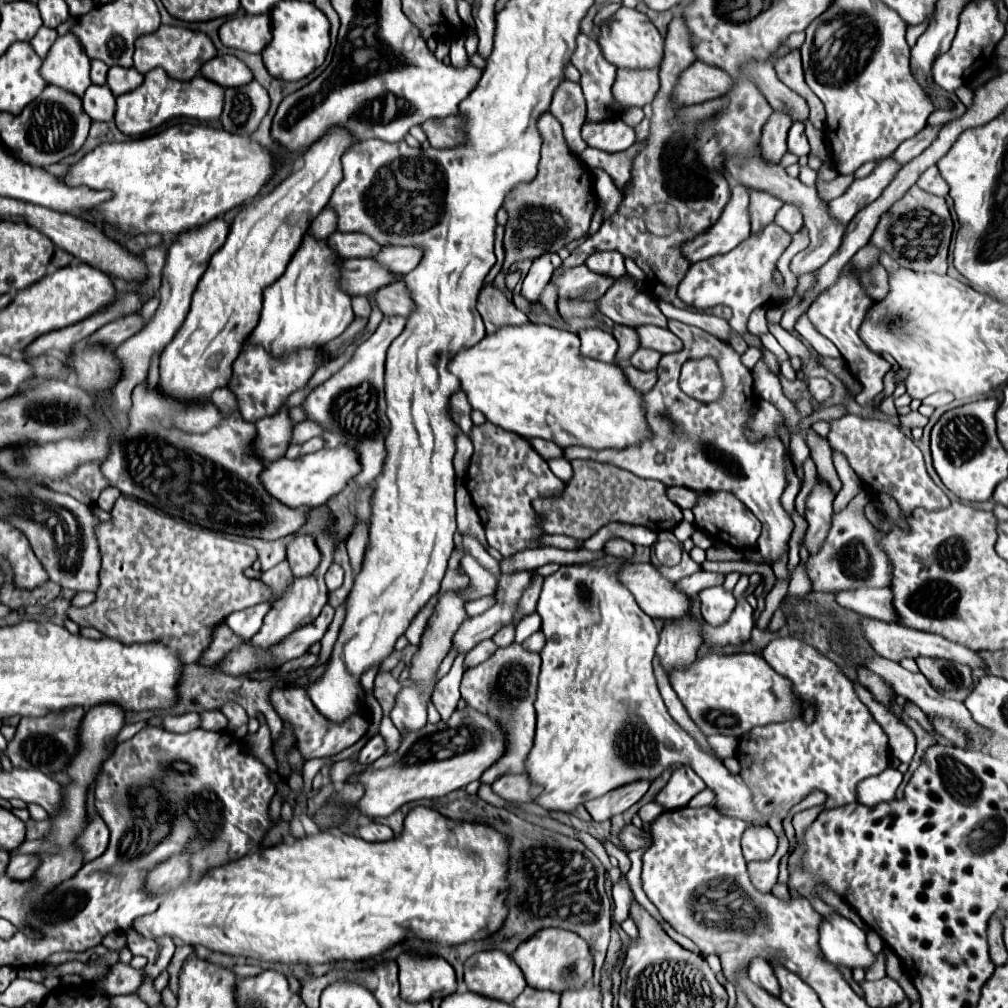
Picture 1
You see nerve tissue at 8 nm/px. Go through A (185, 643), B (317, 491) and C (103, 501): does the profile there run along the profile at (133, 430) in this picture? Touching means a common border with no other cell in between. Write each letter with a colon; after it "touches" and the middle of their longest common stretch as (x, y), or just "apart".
A: touches (177, 517)
B: touches (274, 497)
C: touches (117, 489)

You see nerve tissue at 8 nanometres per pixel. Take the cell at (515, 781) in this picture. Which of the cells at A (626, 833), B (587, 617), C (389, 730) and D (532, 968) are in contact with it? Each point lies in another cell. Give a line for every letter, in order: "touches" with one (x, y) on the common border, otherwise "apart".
A: apart
B: touches (533, 785)
C: apart
D: apart

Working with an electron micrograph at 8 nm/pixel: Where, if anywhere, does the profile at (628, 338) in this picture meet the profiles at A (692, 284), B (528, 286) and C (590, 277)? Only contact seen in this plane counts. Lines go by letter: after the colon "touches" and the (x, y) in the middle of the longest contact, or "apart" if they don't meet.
A: apart
B: apart
C: apart

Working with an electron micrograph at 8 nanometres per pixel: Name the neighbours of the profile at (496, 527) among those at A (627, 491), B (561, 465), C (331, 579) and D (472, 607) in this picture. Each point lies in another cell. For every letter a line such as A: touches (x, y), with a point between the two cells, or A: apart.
A: touches (535, 512)
B: touches (554, 473)
C: apart
D: apart

